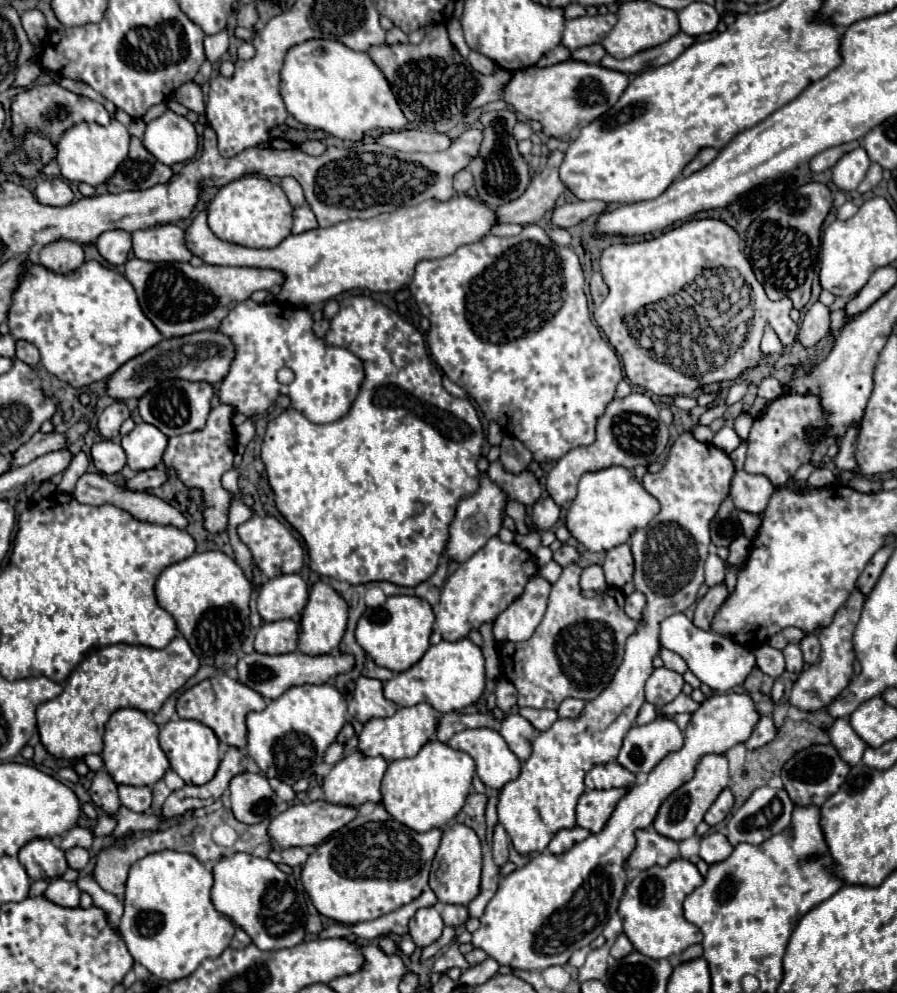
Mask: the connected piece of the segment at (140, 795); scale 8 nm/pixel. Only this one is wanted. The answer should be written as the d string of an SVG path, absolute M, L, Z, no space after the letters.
M119 786L119 800L133 812L145 812L151 806L151 788L147 786Z

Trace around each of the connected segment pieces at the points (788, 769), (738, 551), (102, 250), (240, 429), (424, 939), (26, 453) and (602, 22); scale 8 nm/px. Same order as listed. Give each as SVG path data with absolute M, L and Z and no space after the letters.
M815 744L811 748L797 752L783 766L781 780L783 780L783 786L789 792L791 800L797 806L807 806L807 804L821 806L821 804L825 804L825 800L829 796L833 796L839 790L839 786L845 782L849 770L851 770L851 766L841 760L841 756L839 756L839 752L835 750L833 744Z
M741 534L739 538L735 538L729 546L729 558L727 558L727 564L743 564L745 562L745 556L749 552L749 540Z
M123 230L103 232L103 236L97 240L97 250L111 266L121 266L131 250L131 234Z
M251 418L235 427L235 436L238 445L247 446L256 434L255 425Z
M427 906L427 908L419 908L413 918L409 920L409 934L413 938L413 942L417 946L429 946L433 944L443 930L443 920L439 914L437 906Z
M37 432L11 454L11 470L25 466L35 458L39 458L47 452L53 452L55 448L65 448L65 436L63 434L59 434L59 432L51 432L51 434Z
M581 16L565 22L565 32L561 44L569 50L577 50L581 46L591 46L603 40L603 36L611 30L607 16Z

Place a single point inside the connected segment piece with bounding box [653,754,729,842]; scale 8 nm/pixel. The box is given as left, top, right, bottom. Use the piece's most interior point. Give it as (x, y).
(678, 817)

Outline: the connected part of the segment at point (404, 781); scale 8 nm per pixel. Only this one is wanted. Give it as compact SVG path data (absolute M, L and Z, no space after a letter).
M429 740L415 758L395 760L387 766L381 782L385 810L407 824L415 832L427 832L431 828L443 828L447 820L455 818L463 808L467 794L471 792L471 778L475 776L475 762L469 754L453 750L449 744Z

